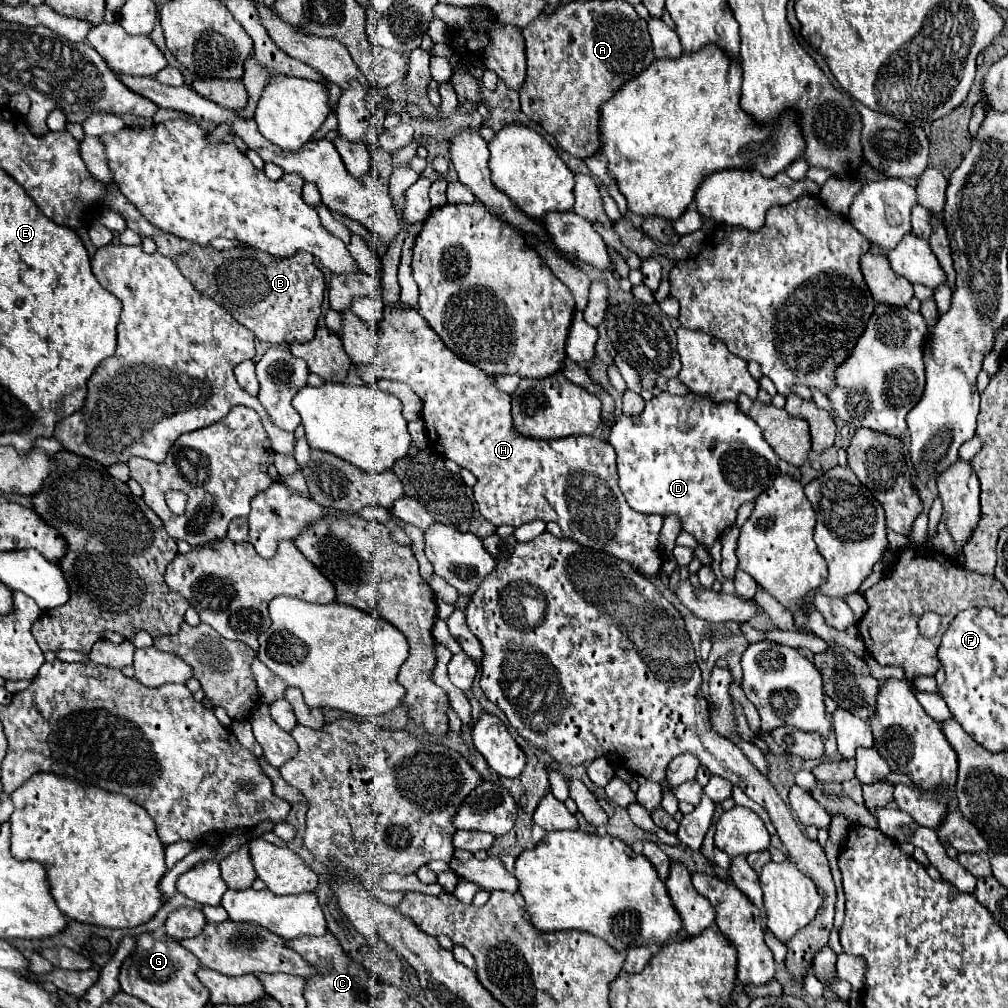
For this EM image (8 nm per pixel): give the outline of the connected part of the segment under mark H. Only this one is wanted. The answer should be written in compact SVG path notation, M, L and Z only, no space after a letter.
M400 300L392 306L386 304L384 316L374 332L378 336L376 354L368 366L356 366L356 374L366 384L376 384L380 378L406 382L420 396L428 444L442 450L444 458L454 460L478 478L474 486L474 498L478 502L480 514L490 524L508 524L516 528L532 520L556 522L562 528L564 538L576 540L592 550L602 550L616 558L622 558L632 566L640 568L644 574L658 574L664 562L658 548L662 516L642 514L628 506L624 494L618 488L616 454L606 440L600 440L598 434L568 436L560 440L536 440L516 432L510 412L510 396L506 392L500 392L494 380L480 368L458 358L452 350L448 350L442 338L420 316L418 308L408 308Z

